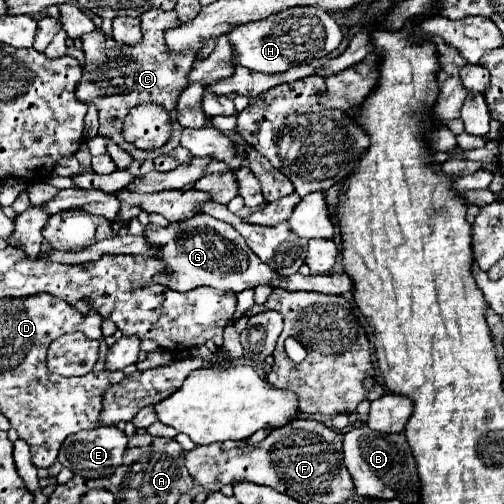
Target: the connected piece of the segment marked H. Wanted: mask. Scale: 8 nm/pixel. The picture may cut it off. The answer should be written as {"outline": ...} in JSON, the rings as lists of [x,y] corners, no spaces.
{"outline":[[[318,6],[288,8],[284,12],[268,16],[268,20],[256,20],[252,24],[234,26],[226,36],[232,44],[230,66],[240,64],[250,70],[258,70],[266,74],[286,72],[294,66],[302,66],[308,62],[318,64],[342,42],[340,26],[326,10]]]}

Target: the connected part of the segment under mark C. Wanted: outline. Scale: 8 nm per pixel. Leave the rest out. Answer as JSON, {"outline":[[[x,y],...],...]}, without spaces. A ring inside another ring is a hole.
{"outline":[[[148,10],[146,12],[146,28],[142,30],[142,42],[136,46],[124,46],[122,52],[106,52],[108,48],[120,46],[112,38],[106,38],[100,28],[96,28],[90,34],[82,36],[84,44],[84,54],[86,54],[86,66],[84,66],[84,76],[76,88],[76,96],[82,102],[96,102],[100,98],[108,100],[118,100],[118,104],[96,104],[100,112],[100,134],[106,138],[114,138],[116,144],[122,144],[122,148],[128,144],[122,138],[122,124],[128,116],[128,112],[140,104],[150,104],[158,102],[164,106],[168,116],[174,120],[176,116],[176,100],[180,90],[188,86],[186,74],[196,60],[194,52],[184,52],[184,54],[168,54],[164,36],[162,32],[166,28],[180,26],[180,20],[176,12],[164,12],[164,10]],[[118,54],[118,56],[112,56]],[[120,96],[120,98],[114,98]]]}

